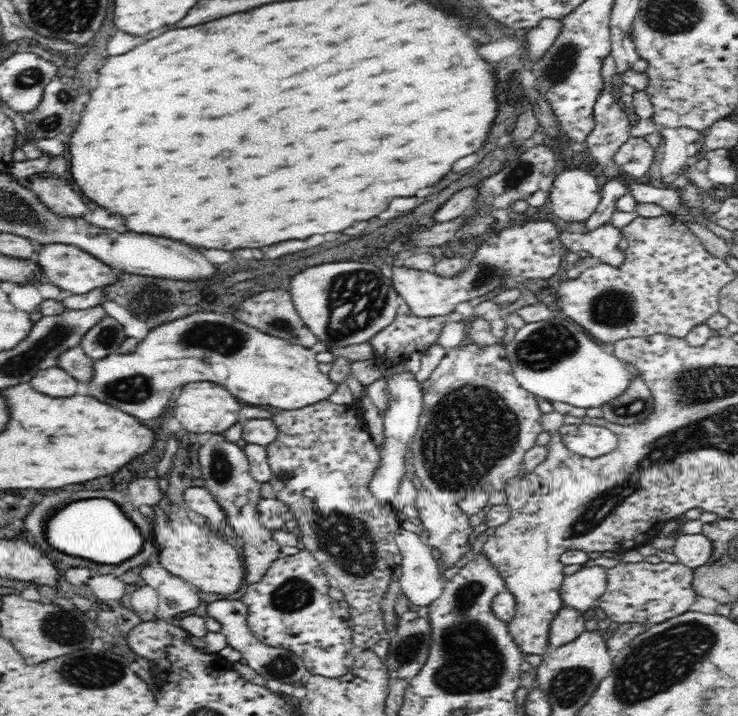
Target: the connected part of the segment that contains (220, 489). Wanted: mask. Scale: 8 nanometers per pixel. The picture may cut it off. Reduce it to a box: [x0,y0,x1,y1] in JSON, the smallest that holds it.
[198,433,283,585]

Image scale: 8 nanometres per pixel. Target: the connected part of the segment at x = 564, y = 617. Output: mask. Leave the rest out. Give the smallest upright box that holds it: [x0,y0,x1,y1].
[549,606,585,650]

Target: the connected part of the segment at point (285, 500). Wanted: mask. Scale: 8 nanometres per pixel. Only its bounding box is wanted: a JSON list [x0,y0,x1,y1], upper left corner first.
[265,399,402,652]

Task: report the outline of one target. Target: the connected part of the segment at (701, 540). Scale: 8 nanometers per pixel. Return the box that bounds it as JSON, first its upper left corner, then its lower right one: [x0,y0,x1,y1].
[673,534,714,569]

